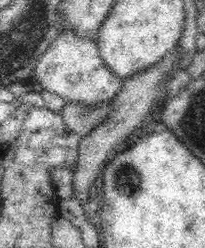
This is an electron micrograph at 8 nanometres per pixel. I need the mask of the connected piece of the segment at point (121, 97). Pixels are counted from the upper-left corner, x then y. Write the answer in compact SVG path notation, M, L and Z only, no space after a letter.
M176 44L156 66L148 68L148 70L142 70L142 72L136 72L132 74L130 78L126 78L123 81L120 92L116 94L114 100L111 102L108 116L103 123L95 126L87 135L84 135L79 140L78 148L78 162L76 162L76 168L73 174L73 192L75 193L80 206L83 206L90 194L90 187L94 184L94 180L100 179L102 175L102 168L108 162L110 155L129 141L132 136L132 132L141 126L141 122L146 118L146 114L150 113L152 108L152 102L158 93L158 86L160 82L164 80L166 74L170 73L172 63L178 58L179 45Z

